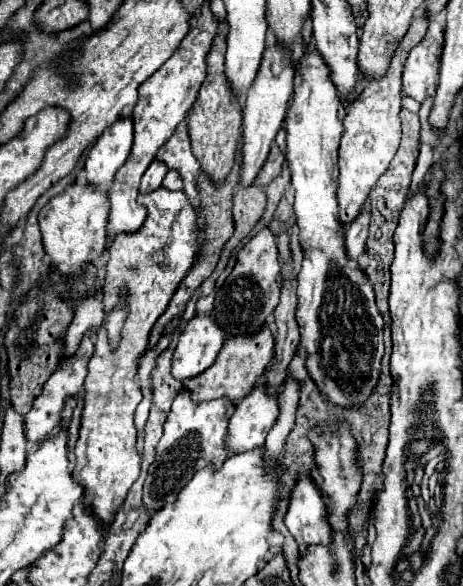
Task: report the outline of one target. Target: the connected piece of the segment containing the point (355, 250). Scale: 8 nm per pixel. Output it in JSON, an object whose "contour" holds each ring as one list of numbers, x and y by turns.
{"contour":[[366,204,366,210,360,212,360,216,346,228,344,232,344,246,346,254,352,260,358,260,358,256,366,250,366,238,368,238,368,222,370,222,370,210]]}

